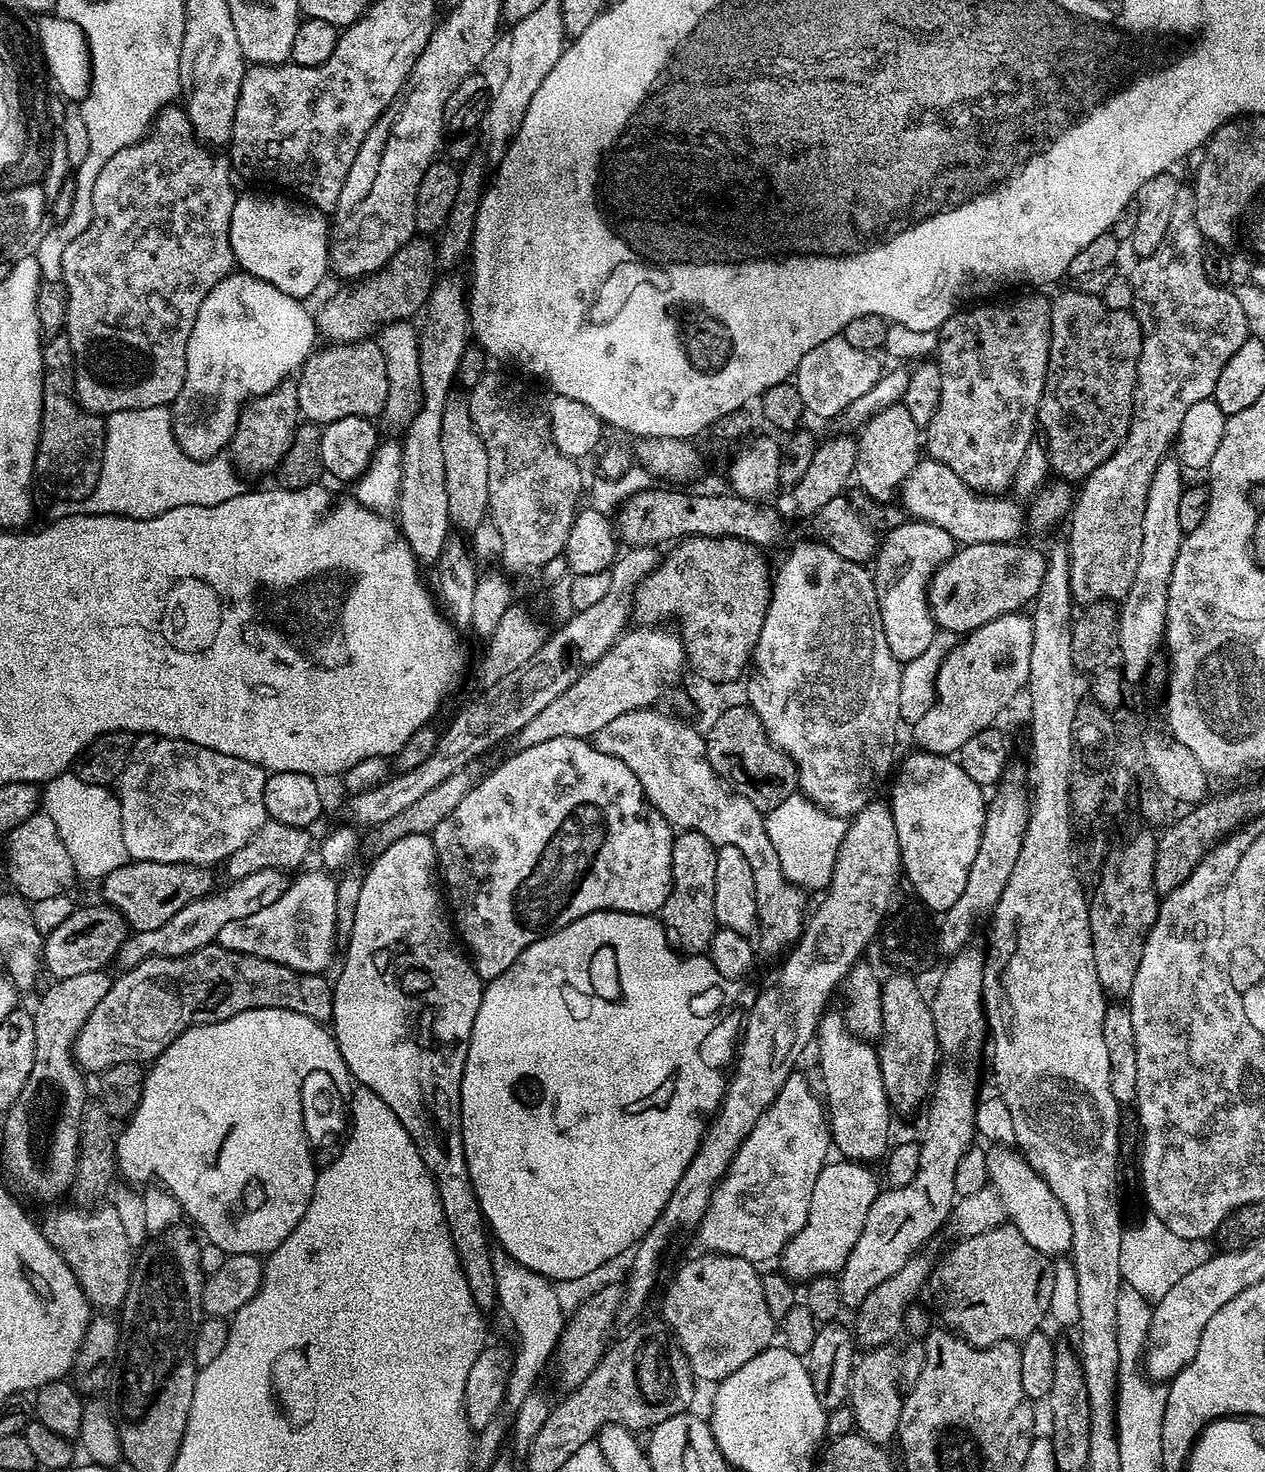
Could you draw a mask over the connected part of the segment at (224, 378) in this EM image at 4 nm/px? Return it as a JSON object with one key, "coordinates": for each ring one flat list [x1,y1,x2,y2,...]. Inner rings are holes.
{"coordinates":[[233,270,228,275,218,281,214,286,214,290,210,290,210,294,206,294,206,299,202,301,202,307,198,309,198,318,194,318,194,330,190,330,190,342,186,346,186,378,184,379,184,389,178,394,178,398,172,401,170,411,172,414,172,429,176,435,176,441,180,449,186,455,195,460,211,460,212,457,221,455,227,449,232,435,236,429,236,423,240,417,240,413,245,404,254,396,261,396,270,390,277,388,283,380,289,379,297,370,303,368,317,347,318,333,316,330,316,321,313,313,307,312,305,301,295,300,293,296,282,294,282,290,278,290,276,286,270,286,268,282,262,282,258,278,254,278,249,272,241,272]]}

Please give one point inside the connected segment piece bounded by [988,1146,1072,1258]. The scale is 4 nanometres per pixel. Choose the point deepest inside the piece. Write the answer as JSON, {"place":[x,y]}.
{"place":[1030,1206]}

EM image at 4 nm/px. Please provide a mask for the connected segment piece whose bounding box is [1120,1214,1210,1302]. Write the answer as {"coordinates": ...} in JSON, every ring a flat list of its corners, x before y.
{"coordinates":[[1144,1214,1144,1217,1133,1228,1131,1225,1130,1242,1126,1242,1122,1246,1122,1254,1120,1255,1121,1281,1134,1286,1134,1290,1138,1290,1138,1294,1145,1296,1149,1302,1161,1300,1184,1275,1190,1274,1190,1270,1194,1270,1194,1266,1202,1266,1202,1262,1208,1260,1210,1255,1208,1246,1203,1240,1178,1238,1178,1234,1173,1234,1167,1228,1166,1222,1162,1222,1157,1216]]}

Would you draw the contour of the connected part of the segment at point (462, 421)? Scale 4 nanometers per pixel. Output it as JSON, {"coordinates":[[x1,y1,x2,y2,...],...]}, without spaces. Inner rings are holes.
{"coordinates":[[449,399,442,414,442,454,446,461,446,498,448,519,464,530,478,526,488,516,488,467,486,446,474,430,470,410,463,399]]}

